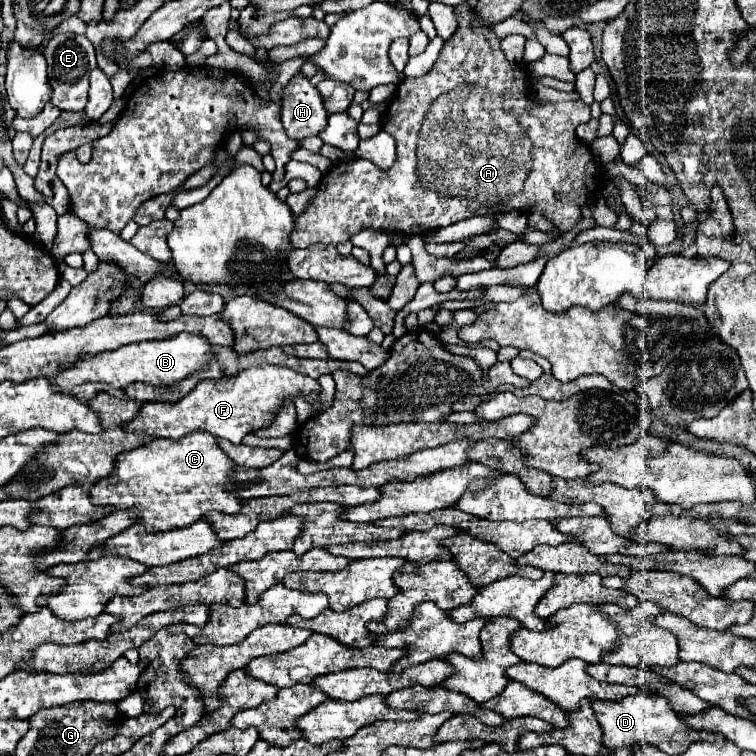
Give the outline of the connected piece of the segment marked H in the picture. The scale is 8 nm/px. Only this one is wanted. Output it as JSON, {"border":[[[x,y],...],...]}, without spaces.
{"border":[[[295,75],[285,85],[281,101],[281,123],[285,133],[295,141],[319,135],[325,129],[327,113],[323,109],[323,99],[307,77]]]}

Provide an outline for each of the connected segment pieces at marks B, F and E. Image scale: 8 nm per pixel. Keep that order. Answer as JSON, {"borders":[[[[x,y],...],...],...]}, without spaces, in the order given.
{"borders":[[[[179,333],[177,337],[163,339],[163,341],[141,341],[141,343],[129,343],[123,345],[121,349],[115,351],[105,351],[97,353],[93,357],[81,357],[81,361],[75,361],[69,369],[63,369],[61,373],[55,375],[55,383],[63,389],[73,389],[75,385],[87,383],[87,381],[99,381],[99,383],[109,383],[113,387],[125,387],[135,381],[149,383],[149,385],[173,385],[193,371],[201,369],[207,365],[213,355],[209,353],[211,345],[191,333]]],[[[261,365],[251,367],[229,379],[201,381],[185,399],[177,403],[157,403],[147,401],[139,407],[137,419],[125,425],[125,431],[143,433],[147,437],[163,437],[163,439],[181,439],[191,431],[207,431],[215,437],[223,437],[233,445],[241,443],[241,439],[257,429],[269,427],[275,415],[279,413],[283,399],[293,399],[295,393],[313,393],[321,391],[319,383],[311,377],[293,373],[287,367]]],[[[61,33],[53,35],[43,55],[47,59],[47,71],[49,71],[49,85],[53,89],[51,103],[57,105],[63,111],[83,111],[87,105],[87,89],[89,89],[89,73],[97,67],[95,61],[95,49],[91,41],[85,35],[73,35],[73,33]]]]}

